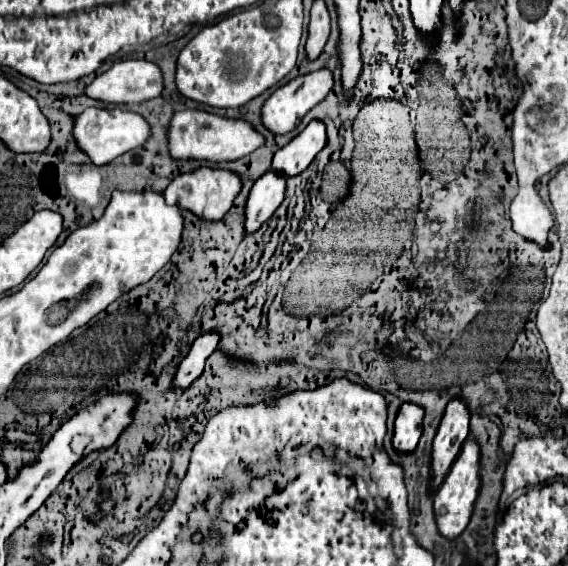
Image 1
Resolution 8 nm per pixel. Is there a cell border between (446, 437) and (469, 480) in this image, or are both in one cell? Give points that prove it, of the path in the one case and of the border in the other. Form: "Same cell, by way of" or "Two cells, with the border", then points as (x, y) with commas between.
Two cells, with the border (435, 490), (439, 489), (439, 486), (443, 483), (457, 454), (460, 454), (465, 440), (470, 435)

